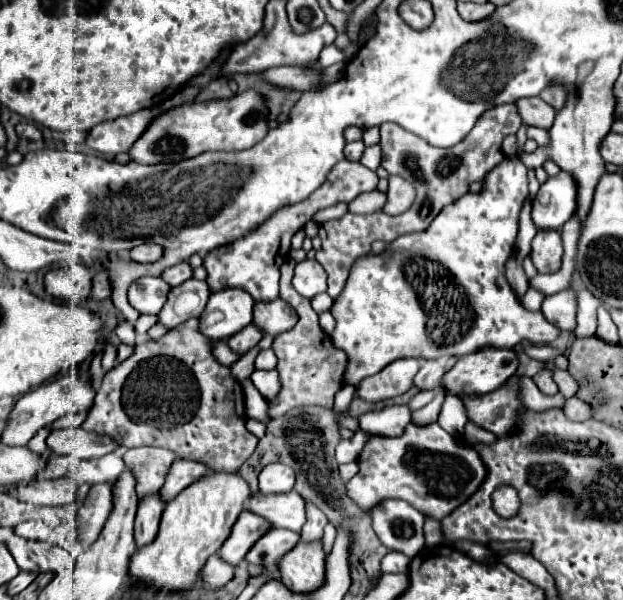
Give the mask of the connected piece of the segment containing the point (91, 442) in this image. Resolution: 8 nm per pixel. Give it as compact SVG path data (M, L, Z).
M83 428L53 430L47 438L47 446L53 454L69 454L81 460L101 458L117 450L117 444L111 438L85 432Z

